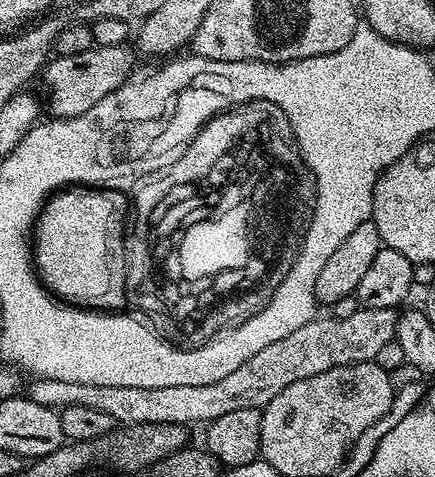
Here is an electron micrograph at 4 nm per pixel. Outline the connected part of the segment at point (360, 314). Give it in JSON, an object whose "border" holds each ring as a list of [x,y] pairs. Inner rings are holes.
{"border":[[[359,308],[353,316],[344,320],[333,316],[319,317],[317,320],[304,324],[304,328],[296,328],[284,340],[276,340],[276,344],[268,344],[268,348],[260,348],[252,360],[244,360],[236,372],[224,376],[221,380],[212,380],[212,384],[172,384],[168,388],[128,388],[128,384],[76,384],[72,380],[48,380],[47,378],[34,378],[25,387],[24,396],[35,404],[61,408],[63,406],[82,405],[83,408],[93,408],[100,412],[108,412],[116,424],[123,427],[139,426],[140,424],[180,424],[187,428],[193,428],[197,422],[209,424],[220,420],[228,412],[237,412],[239,408],[252,408],[262,410],[288,384],[296,384],[296,380],[308,380],[308,376],[320,376],[320,372],[328,372],[328,368],[340,368],[348,364],[360,364],[361,362],[373,362],[376,352],[383,344],[394,341],[396,324],[398,323],[399,311],[388,308]]]}

